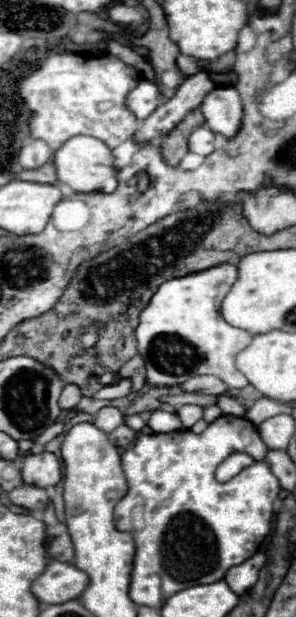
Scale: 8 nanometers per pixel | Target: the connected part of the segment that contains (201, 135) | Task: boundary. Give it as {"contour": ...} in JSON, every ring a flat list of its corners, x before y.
{"contour":[[198,127,192,131,188,139,188,151,206,157,214,151,214,141,216,141,216,135,208,127]]}

